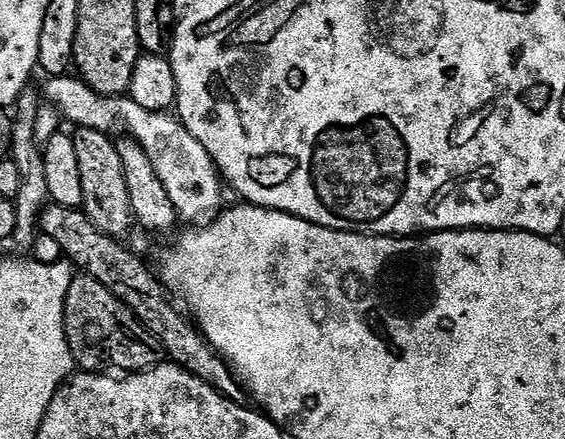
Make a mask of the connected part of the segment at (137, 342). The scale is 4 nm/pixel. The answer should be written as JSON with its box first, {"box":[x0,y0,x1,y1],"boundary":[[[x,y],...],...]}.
{"box":[64,275,163,375],"boundary":[[[75,275],[72,279],[64,299],[64,327],[74,364],[87,373],[117,371],[129,375],[163,364],[161,343],[139,323],[138,316],[119,297],[91,277]]]}

